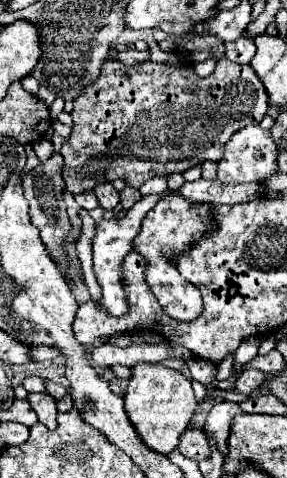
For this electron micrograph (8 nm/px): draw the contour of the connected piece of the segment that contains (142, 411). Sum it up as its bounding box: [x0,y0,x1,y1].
[124,363,196,455]

